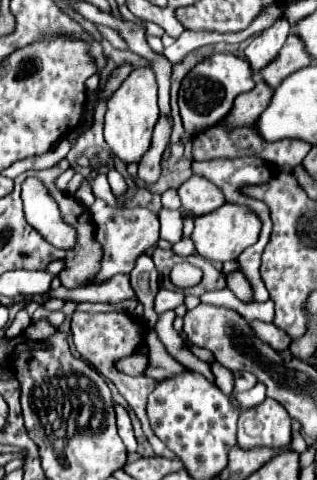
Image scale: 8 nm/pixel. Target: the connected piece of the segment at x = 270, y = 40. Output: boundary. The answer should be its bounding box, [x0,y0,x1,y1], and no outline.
[245,16,289,72]

